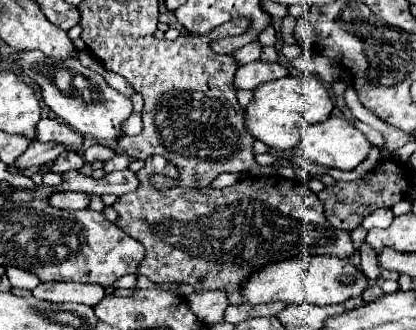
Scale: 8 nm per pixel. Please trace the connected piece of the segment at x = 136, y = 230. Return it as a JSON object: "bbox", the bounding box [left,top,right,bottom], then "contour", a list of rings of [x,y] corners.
{"bbox":[114,157,356,303],"contour":[[[148,157],[146,165],[136,173],[140,185],[136,191],[120,195],[114,203],[118,213],[116,225],[140,241],[146,249],[146,257],[138,265],[138,273],[142,275],[176,275],[174,283],[186,283],[196,287],[196,291],[208,289],[224,289],[228,293],[230,303],[242,303],[240,285],[254,271],[270,265],[272,261],[284,261],[298,255],[336,255],[350,257],[356,253],[350,241],[348,231],[336,231],[324,219],[324,207],[320,207],[320,199],[312,193],[304,183],[284,179],[280,175],[270,177],[244,177],[234,185],[224,189],[212,187],[174,187],[156,191],[150,185],[150,177],[154,173],[166,173],[170,177],[178,177],[176,165],[172,165],[164,157]]]}

